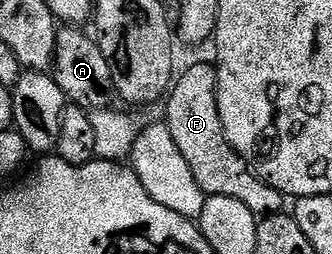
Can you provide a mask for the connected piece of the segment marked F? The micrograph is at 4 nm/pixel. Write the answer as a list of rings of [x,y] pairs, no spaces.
[[[212,62],[197,63],[185,72],[176,76],[171,90],[168,92],[167,113],[165,123],[175,144],[183,153],[191,174],[195,177],[199,188],[206,196],[235,197],[235,201],[243,201],[247,209],[251,209],[259,217],[280,215],[286,196],[267,185],[248,165],[241,160],[241,154],[229,144],[223,133],[223,125],[217,108],[217,68]]]

